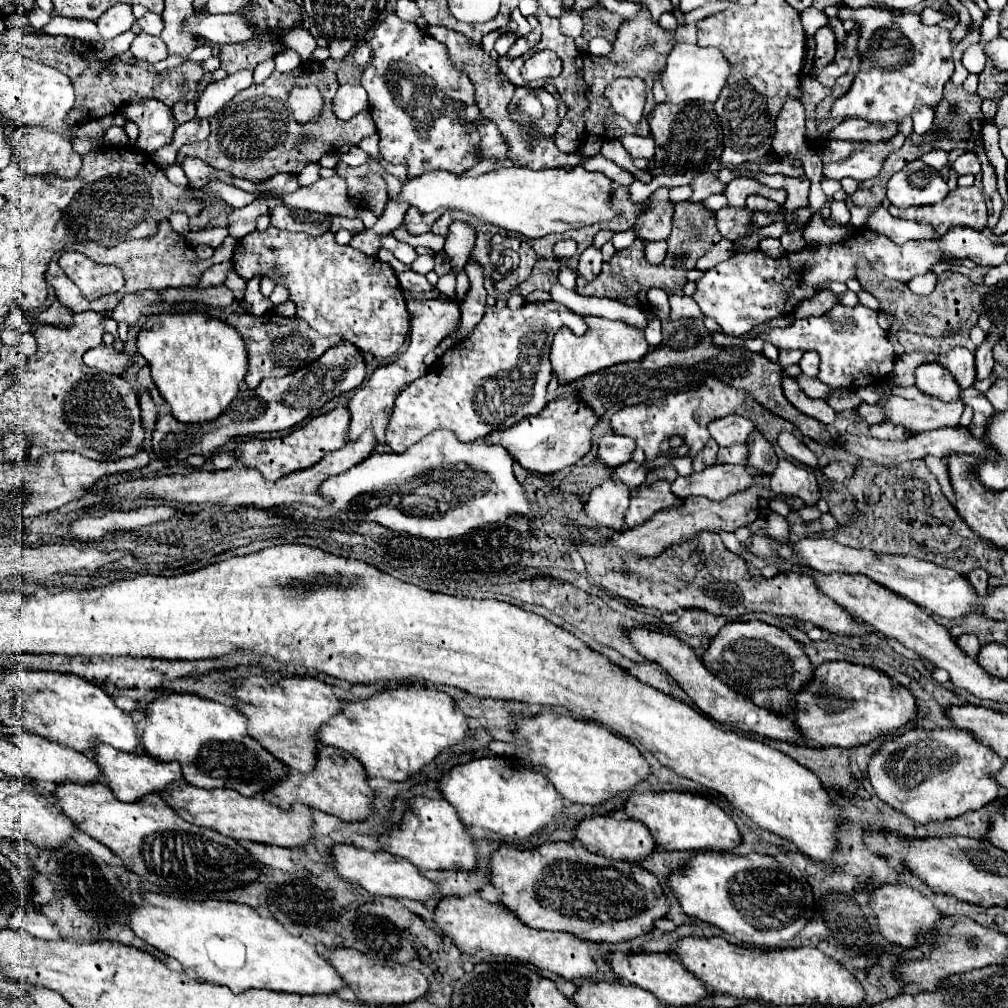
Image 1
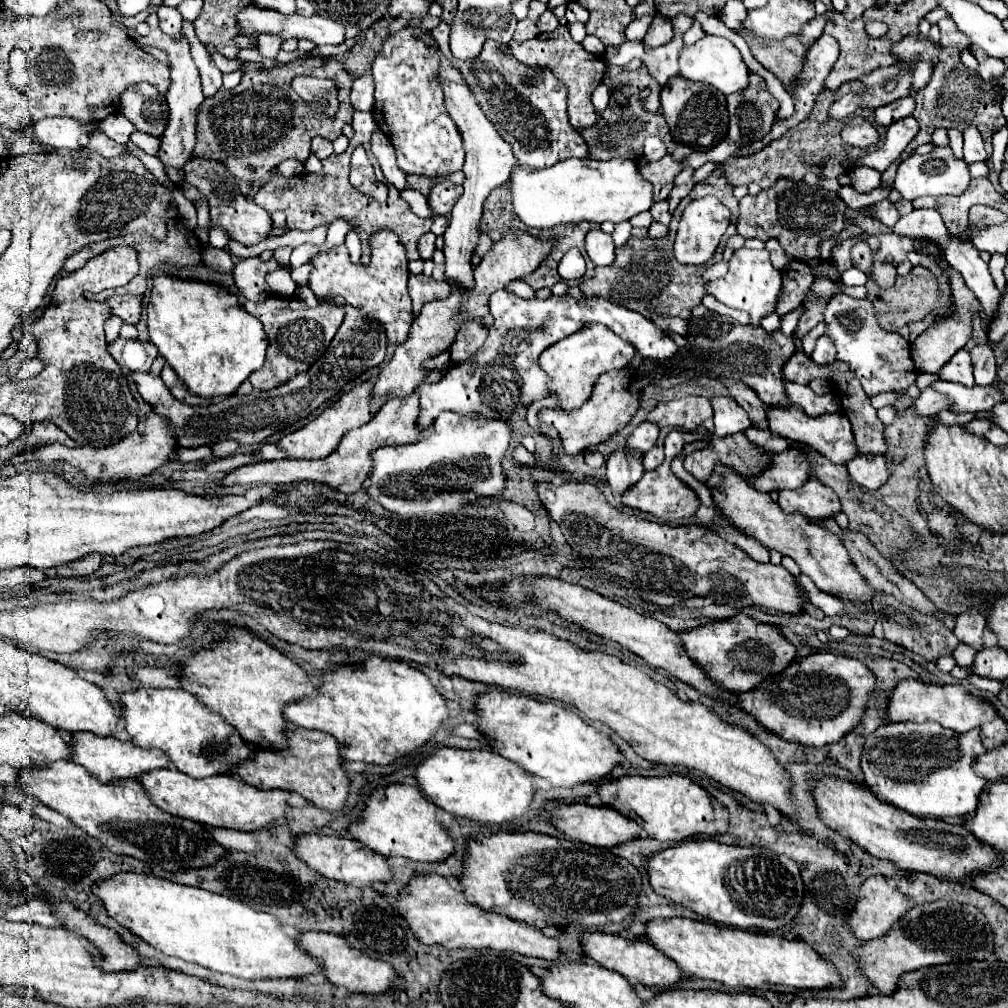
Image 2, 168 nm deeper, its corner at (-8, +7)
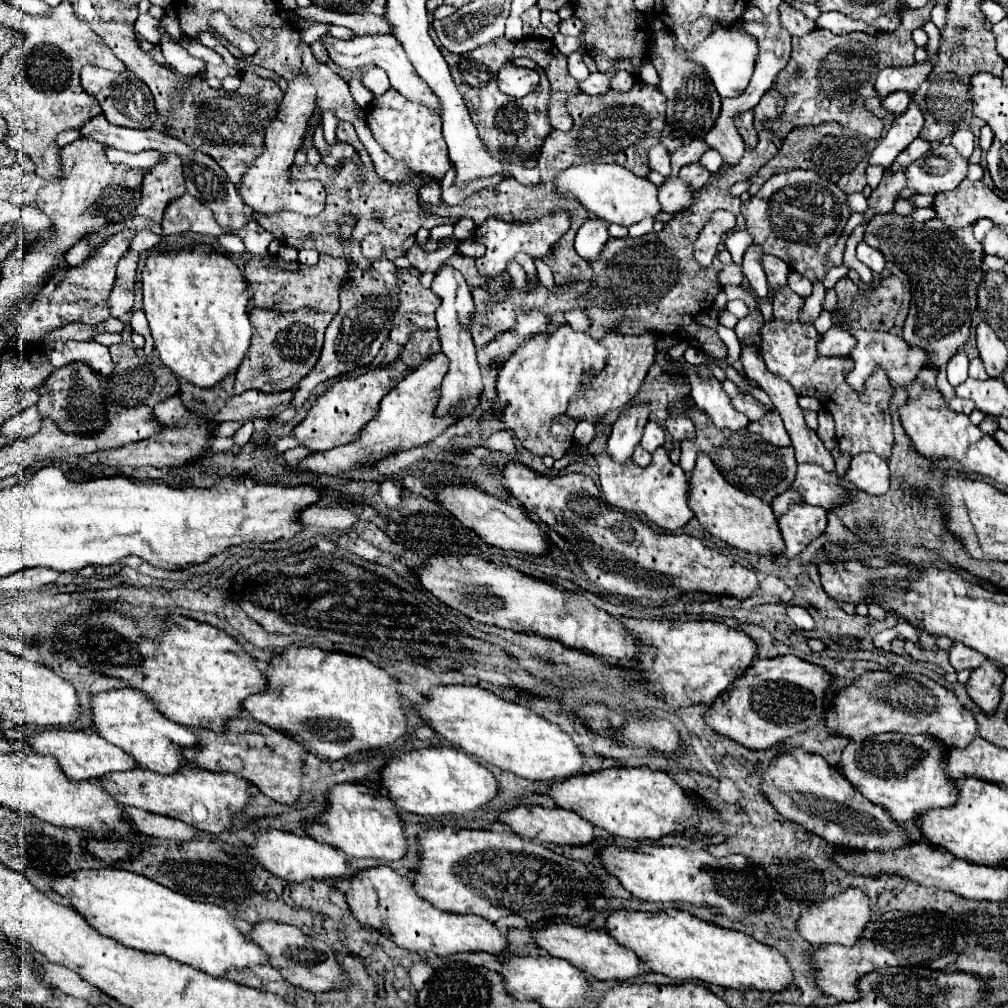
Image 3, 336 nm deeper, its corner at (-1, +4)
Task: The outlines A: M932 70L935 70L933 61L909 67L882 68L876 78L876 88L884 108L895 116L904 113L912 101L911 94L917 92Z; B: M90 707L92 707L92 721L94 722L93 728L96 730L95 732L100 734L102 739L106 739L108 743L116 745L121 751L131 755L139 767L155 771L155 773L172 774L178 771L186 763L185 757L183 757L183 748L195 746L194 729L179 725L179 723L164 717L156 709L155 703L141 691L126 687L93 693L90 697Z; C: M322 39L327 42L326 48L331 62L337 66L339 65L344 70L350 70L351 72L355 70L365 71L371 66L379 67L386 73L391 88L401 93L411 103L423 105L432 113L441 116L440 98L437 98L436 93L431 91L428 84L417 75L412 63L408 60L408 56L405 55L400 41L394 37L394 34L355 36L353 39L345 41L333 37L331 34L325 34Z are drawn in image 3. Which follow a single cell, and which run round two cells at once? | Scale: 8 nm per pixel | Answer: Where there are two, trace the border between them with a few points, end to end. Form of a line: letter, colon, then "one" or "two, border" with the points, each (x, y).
A: two, border (911, 93), (904, 88), (899, 88), (890, 92), (882, 100)
B: one
C: one

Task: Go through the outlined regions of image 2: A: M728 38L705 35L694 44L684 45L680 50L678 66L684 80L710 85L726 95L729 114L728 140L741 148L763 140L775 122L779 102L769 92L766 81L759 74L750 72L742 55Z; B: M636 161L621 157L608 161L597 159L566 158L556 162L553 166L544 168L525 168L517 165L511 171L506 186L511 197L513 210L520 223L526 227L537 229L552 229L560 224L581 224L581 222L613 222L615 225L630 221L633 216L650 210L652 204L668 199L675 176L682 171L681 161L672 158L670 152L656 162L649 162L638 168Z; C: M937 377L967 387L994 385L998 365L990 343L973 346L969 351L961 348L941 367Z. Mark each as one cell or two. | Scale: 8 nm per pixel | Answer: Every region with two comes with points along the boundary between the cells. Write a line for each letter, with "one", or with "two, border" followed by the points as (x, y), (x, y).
A: two, border (750, 72), (747, 85), (741, 90), (726, 95)
B: two, border (638, 168), (638, 173), (653, 186), (652, 200), (654, 202)
C: two, border (969, 351), (971, 368), (975, 384)

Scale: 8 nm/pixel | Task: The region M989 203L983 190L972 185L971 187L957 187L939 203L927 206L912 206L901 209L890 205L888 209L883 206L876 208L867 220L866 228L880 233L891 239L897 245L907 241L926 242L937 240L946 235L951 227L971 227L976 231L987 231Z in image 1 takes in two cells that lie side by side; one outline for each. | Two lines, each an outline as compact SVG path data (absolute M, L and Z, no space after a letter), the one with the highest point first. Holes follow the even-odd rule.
M972 185L971 187L957 187L955 190L950 190L950 193L939 203L927 206L912 206L901 209L890 205L889 212L895 217L900 217L905 220L917 221L932 225L935 231L940 232L940 236L946 235L951 227L971 227L976 231L987 231L989 203L983 190Z
M883 206L876 208L867 220L866 228L891 239L897 245L907 241L926 242L940 238L932 225L895 217Z

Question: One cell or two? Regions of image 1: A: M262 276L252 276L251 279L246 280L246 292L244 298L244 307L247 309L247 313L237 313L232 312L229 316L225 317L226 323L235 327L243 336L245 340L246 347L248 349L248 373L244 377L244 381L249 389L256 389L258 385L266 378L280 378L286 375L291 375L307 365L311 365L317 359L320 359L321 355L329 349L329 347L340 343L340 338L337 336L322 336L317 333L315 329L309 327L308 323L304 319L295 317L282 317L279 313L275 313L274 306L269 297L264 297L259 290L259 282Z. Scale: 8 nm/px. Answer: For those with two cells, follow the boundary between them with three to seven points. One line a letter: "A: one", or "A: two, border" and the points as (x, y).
A: two, border (272, 310), (266, 310), (257, 315), (251, 311), (247, 312)

